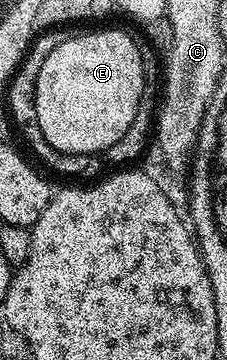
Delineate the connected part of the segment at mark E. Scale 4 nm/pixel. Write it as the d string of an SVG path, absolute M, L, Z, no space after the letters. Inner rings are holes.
M90 30L87 34L78 34L75 38L63 37L60 45L44 60L40 67L40 76L36 76L36 120L44 140L60 152L69 154L101 155L132 124L140 96L146 87L144 64L140 64L140 48L136 38L122 30Z

